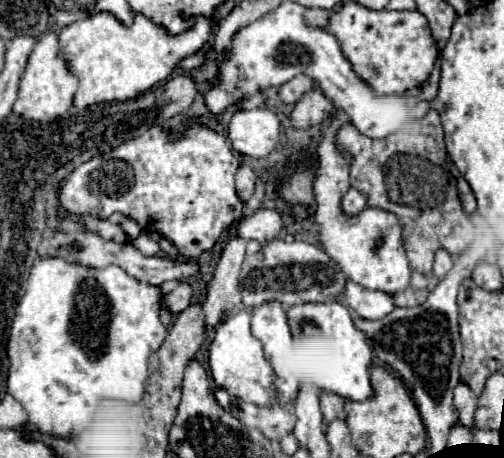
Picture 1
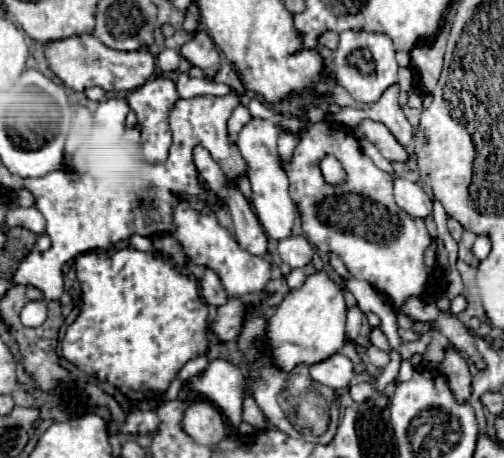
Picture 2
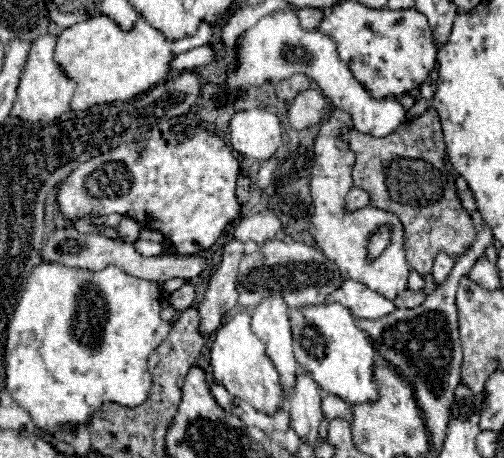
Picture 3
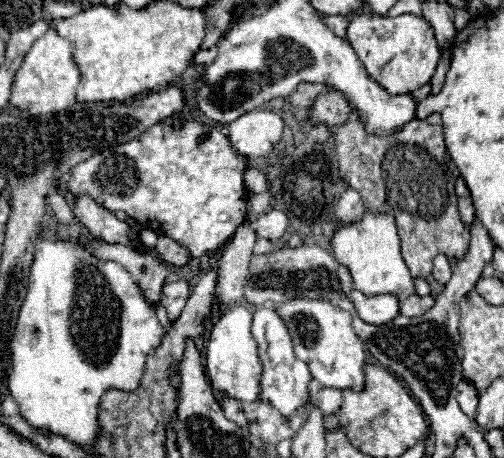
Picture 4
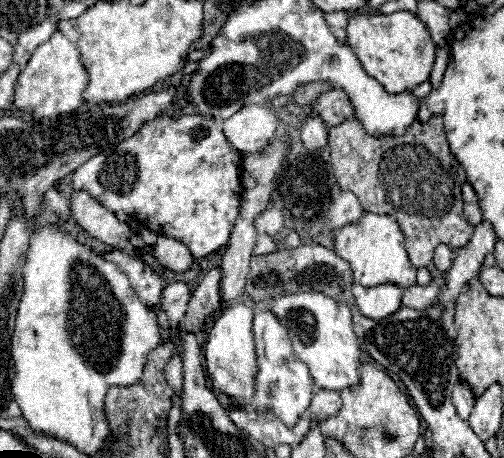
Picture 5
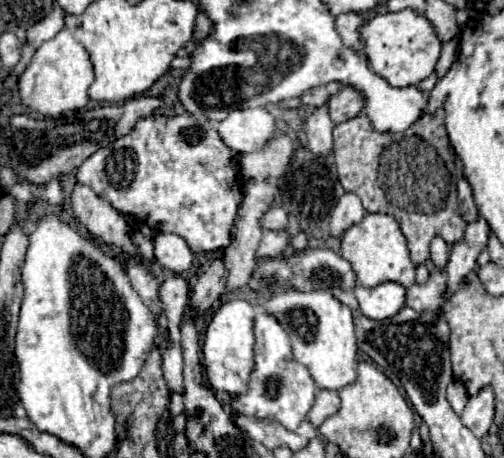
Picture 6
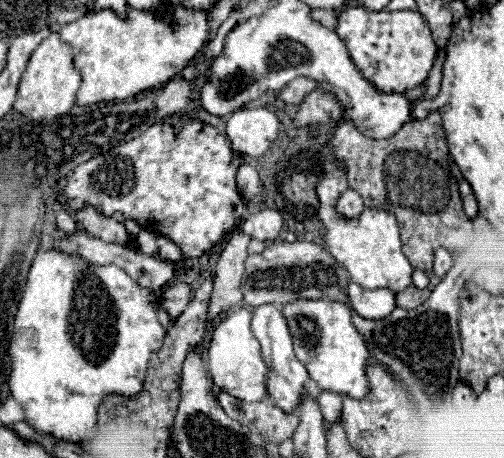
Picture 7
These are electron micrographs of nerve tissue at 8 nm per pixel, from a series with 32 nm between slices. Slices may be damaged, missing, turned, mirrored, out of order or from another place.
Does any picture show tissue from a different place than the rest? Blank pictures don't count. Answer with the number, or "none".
2

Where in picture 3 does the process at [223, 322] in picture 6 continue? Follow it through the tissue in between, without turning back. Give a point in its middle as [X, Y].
[239, 360]

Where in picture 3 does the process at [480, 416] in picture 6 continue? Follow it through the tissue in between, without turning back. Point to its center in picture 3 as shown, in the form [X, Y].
[499, 387]

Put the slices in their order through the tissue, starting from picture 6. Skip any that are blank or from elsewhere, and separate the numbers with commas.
6, 5, 4, 7, 1, 3

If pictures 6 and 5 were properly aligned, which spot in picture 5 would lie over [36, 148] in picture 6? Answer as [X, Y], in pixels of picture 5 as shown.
[32, 150]

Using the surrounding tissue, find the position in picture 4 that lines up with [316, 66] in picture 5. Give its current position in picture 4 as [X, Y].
[321, 69]

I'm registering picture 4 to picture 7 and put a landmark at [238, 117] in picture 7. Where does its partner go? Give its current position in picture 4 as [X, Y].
[242, 122]

